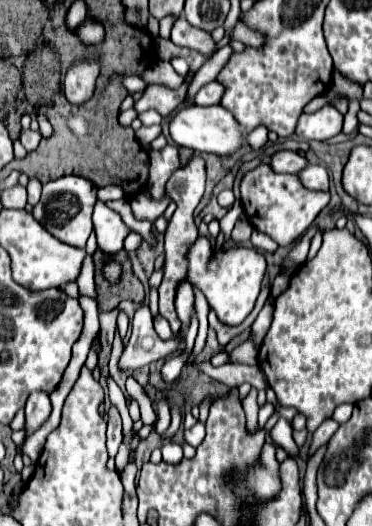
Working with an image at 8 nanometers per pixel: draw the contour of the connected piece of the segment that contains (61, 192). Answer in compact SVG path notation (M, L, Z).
M66 175L56 181L50 181L42 189L40 201L34 205L34 217L40 221L40 225L52 233L56 239L84 249L86 239L92 231L92 211L96 205L96 187L78 175Z

